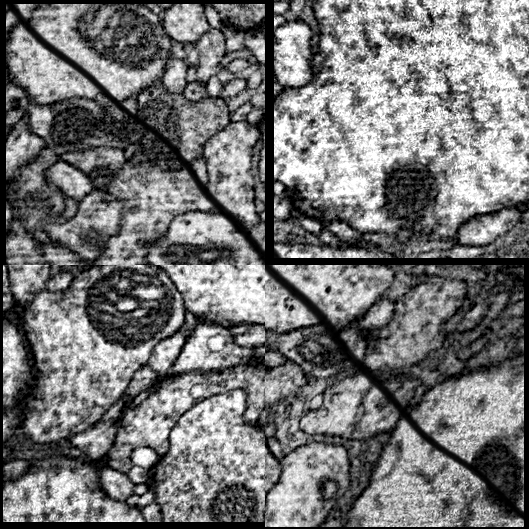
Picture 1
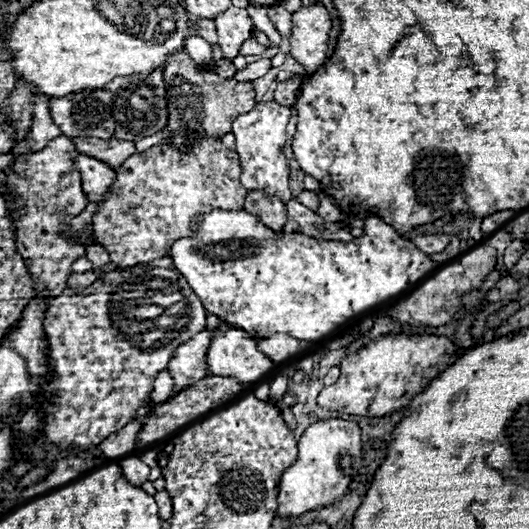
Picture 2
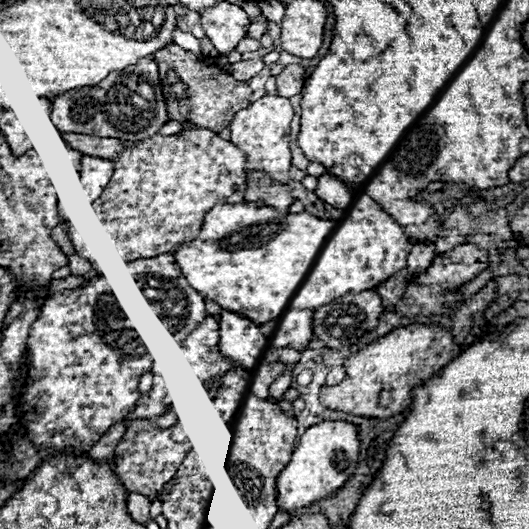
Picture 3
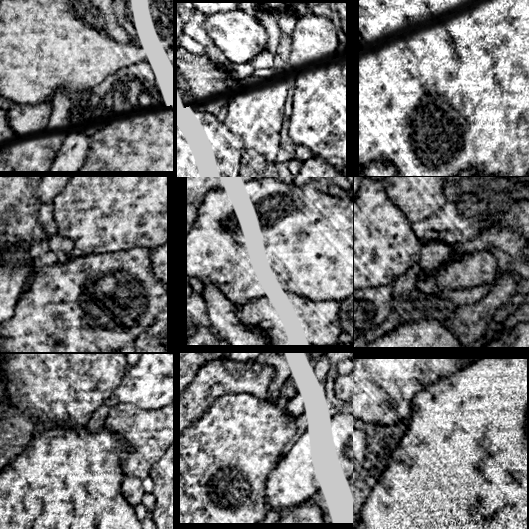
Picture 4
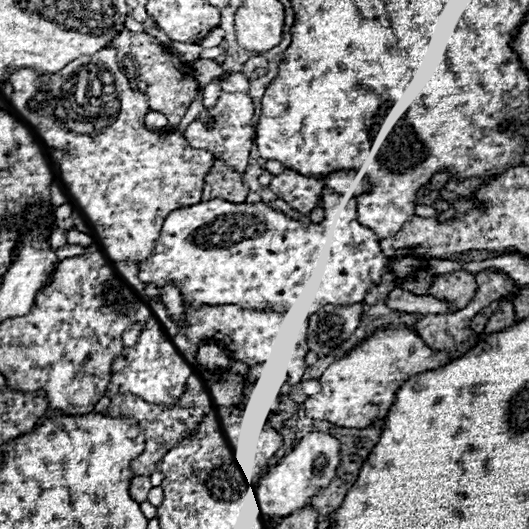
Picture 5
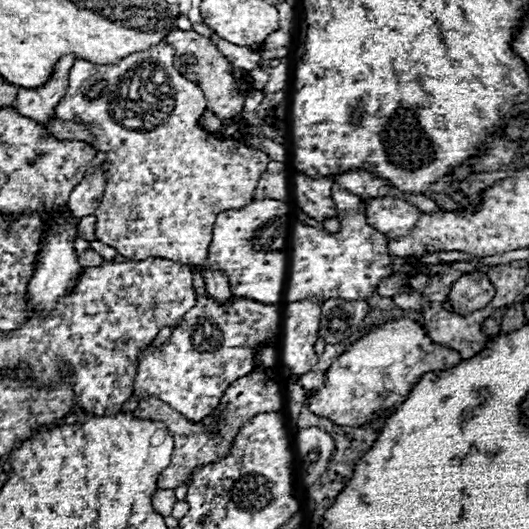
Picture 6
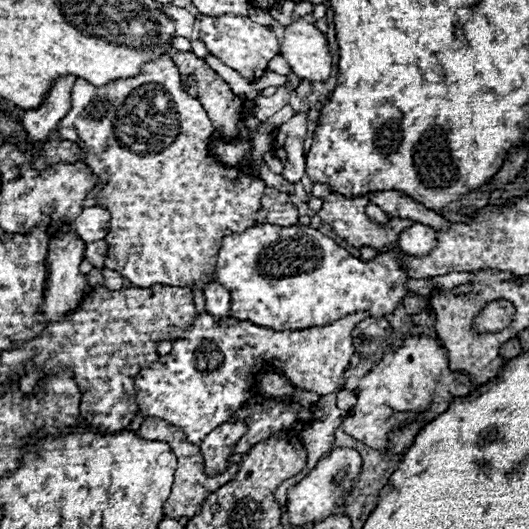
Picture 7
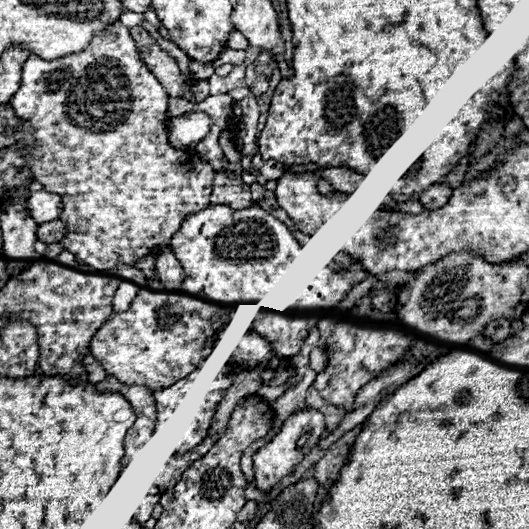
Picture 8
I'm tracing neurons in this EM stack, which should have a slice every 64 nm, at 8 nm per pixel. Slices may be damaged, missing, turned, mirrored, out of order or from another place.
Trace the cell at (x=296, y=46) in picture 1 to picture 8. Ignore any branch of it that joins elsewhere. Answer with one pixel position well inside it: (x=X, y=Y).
(x=254, y=15)

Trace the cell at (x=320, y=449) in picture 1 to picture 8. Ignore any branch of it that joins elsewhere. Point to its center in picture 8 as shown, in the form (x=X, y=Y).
(x=298, y=436)

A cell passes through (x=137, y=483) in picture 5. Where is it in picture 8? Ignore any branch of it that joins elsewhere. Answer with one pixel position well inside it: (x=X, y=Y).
(x=143, y=511)

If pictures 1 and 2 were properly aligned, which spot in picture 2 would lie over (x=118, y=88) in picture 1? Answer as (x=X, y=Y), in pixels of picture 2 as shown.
(x=145, y=65)

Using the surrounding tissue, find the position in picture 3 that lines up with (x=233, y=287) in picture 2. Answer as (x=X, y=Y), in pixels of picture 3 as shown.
(x=236, y=278)

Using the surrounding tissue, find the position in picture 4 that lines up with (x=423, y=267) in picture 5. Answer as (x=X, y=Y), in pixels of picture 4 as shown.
(x=449, y=254)

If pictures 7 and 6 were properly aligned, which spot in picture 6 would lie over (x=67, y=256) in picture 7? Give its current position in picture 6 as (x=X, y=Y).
(x=62, y=232)

